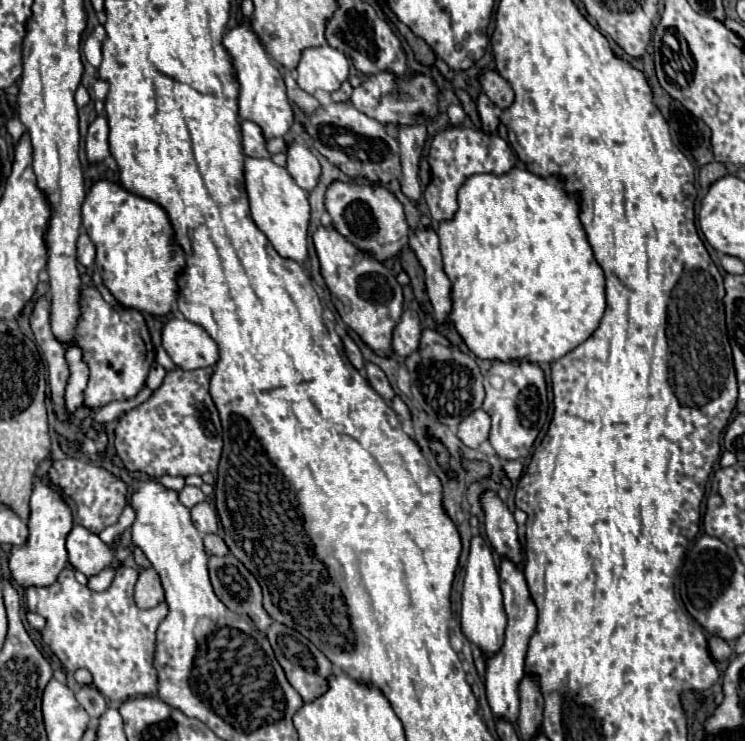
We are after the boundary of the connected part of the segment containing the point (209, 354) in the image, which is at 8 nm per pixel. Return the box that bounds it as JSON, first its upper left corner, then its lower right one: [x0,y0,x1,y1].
[163,318,219,370]

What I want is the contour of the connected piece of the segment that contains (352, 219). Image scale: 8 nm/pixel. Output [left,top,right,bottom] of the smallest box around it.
[325,182,409,260]

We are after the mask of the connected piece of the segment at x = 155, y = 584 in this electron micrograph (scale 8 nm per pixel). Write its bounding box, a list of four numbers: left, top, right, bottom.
[135,568,165,608]

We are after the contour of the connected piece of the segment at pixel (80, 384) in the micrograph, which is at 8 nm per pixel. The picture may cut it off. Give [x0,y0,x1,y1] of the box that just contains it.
[65,346,89,412]

